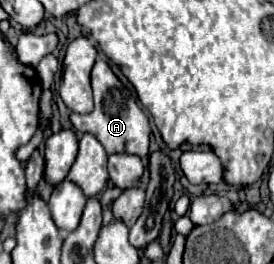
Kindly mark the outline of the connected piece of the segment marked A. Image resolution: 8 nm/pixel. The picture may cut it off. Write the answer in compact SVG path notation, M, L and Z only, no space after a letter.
M98 59L92 69L92 91L94 91L94 111L84 115L72 113L70 121L74 129L80 133L92 133L102 143L108 155L126 153L144 159L148 155L150 143L150 121L104 59Z

